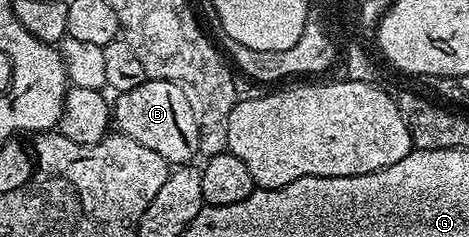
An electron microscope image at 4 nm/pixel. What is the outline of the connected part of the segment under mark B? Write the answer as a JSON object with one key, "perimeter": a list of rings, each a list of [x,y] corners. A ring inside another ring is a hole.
{"perimeter":[[[149,79],[135,89],[119,92],[114,99],[114,123],[123,134],[134,137],[146,149],[154,149],[154,153],[166,160],[170,165],[188,165],[197,158],[200,150],[200,134],[198,133],[198,121],[194,121],[194,109],[190,109],[190,101],[186,101],[186,93],[178,85],[161,79]]]}

